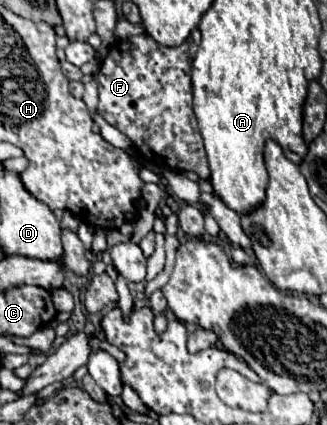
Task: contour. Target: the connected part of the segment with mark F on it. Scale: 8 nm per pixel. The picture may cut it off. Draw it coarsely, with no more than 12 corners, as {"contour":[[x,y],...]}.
{"contour":[[201,33],[119,41],[97,111],[157,167],[209,179],[191,109]]}

